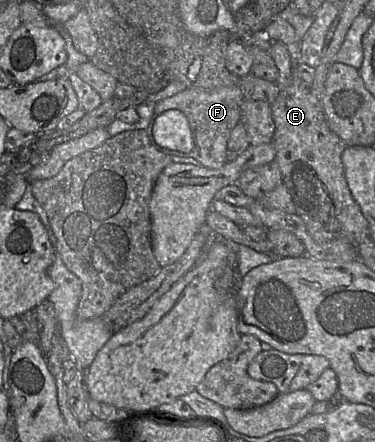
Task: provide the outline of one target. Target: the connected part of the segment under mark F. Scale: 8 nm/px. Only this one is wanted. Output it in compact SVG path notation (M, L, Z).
M229 85L213 90L205 90L202 88L185 88L175 95L158 101L154 104L153 114L160 113L164 109L178 110L186 117L193 138L193 148L190 152L181 153L177 151L170 151L168 149L155 146L151 143L157 151L169 155L179 156L183 158L193 158L200 163L200 166L210 169L219 169L227 162L227 143L232 129L240 122L240 107L243 101L243 96L238 85Z

